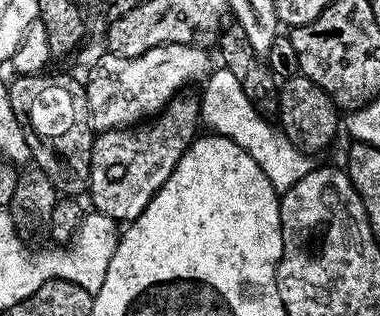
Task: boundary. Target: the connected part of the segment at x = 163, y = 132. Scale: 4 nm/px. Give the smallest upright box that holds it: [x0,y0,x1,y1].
[88,93,201,221]

